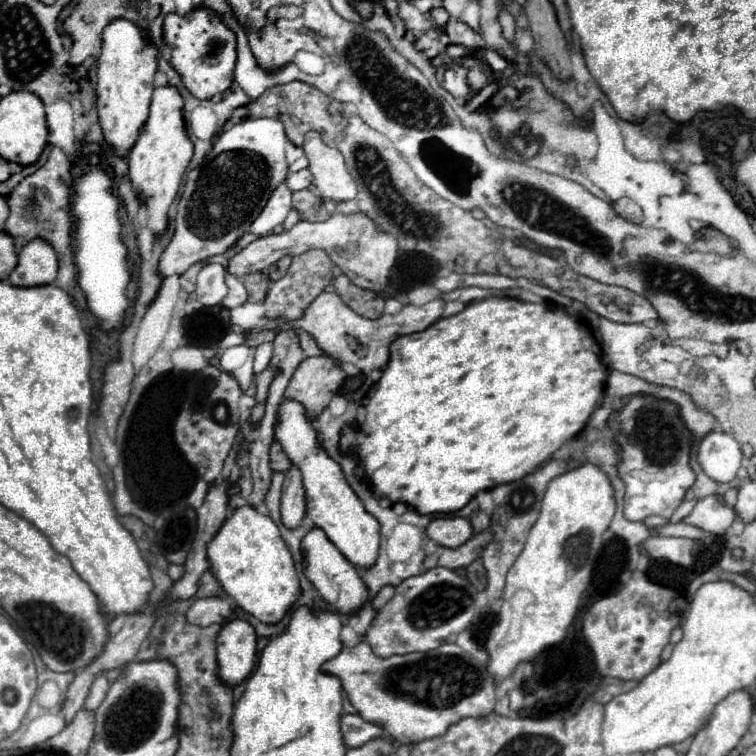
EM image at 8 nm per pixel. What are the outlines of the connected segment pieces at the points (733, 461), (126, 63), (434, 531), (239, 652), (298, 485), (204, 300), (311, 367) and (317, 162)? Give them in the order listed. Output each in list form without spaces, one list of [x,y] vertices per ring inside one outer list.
[[[712,431],[698,445],[698,463],[714,481],[730,483],[742,467],[740,443],[730,433]]]
[[[126,19],[112,21],[102,33],[102,53],[98,59],[98,119],[104,141],[112,147],[114,155],[126,157],[136,143],[144,121],[148,119],[150,97],[154,91],[156,75],[156,47],[146,39],[144,31]]]
[[[438,517],[428,523],[426,535],[442,547],[460,547],[464,541],[472,539],[474,531],[464,517]]]
[[[244,619],[226,623],[218,635],[218,673],[224,685],[242,683],[256,665],[256,633]]]
[[[296,465],[286,471],[286,481],[282,487],[282,521],[286,527],[294,529],[302,523],[306,513],[306,489],[302,485],[302,473]]]
[[[208,263],[198,273],[196,297],[204,307],[214,307],[226,297],[228,287],[224,283],[224,273],[226,273],[226,269],[222,265],[218,265],[218,263]]]
[[[326,355],[304,359],[294,371],[288,389],[284,393],[286,401],[298,401],[304,405],[308,419],[316,419],[322,409],[328,407],[334,393],[342,387],[346,373],[338,363]]]
[[[306,133],[304,153],[310,161],[308,169],[314,177],[314,187],[322,199],[348,201],[356,197],[356,183],[346,171],[342,153],[326,145],[320,133]]]

